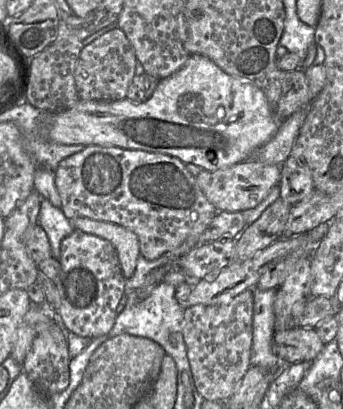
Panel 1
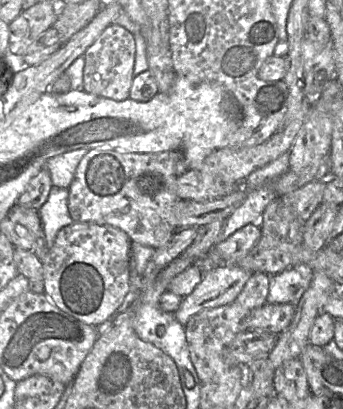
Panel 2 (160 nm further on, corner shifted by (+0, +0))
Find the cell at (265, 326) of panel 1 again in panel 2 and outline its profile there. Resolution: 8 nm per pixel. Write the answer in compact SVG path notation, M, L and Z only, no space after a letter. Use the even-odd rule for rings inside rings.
M307 266L288 268L272 275L266 303L296 306L309 285L313 272Z

